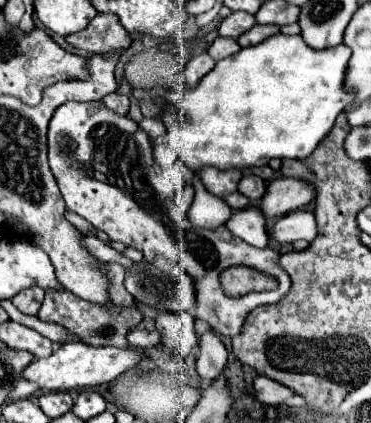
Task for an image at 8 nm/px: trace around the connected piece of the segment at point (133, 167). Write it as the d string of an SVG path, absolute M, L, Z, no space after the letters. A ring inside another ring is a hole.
M67 102L61 104L49 124L49 166L51 172L57 178L59 190L65 200L65 208L83 216L87 222L91 222L97 230L105 232L115 242L125 242L131 248L137 248L145 254L145 258L155 260L155 256L163 256L167 262L183 268L195 282L197 292L197 306L195 316L199 320L205 320L215 332L221 336L237 336L241 332L241 326L245 322L245 316L251 312L251 308L261 304L277 304L287 296L291 290L291 278L285 270L279 268L279 252L271 248L253 248L249 244L243 244L243 240L235 240L231 232L227 232L225 226L209 232L209 230L197 230L191 224L179 226L169 218L169 208L173 206L173 196L177 190L183 188L181 170L163 170L159 164L155 164L153 156L153 144L149 136L141 130L137 122L133 122L129 116L119 116L117 112L111 112L101 102ZM229 266L253 266L261 272L273 274L279 280L279 288L271 292L249 292L245 298L227 298L219 284L219 272Z

